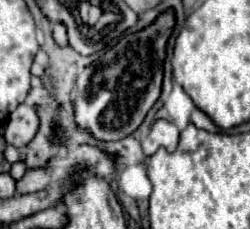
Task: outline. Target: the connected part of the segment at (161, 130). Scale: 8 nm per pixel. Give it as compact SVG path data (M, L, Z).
M156 121L150 129L150 133L142 139L142 151L144 155L154 155L160 147L164 147L166 151L176 151L176 145L178 145L178 137L180 137L180 131L174 123L170 121Z

